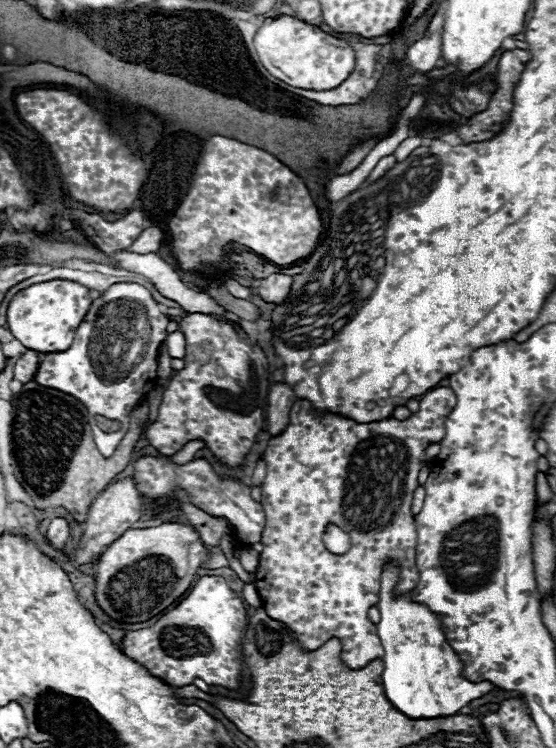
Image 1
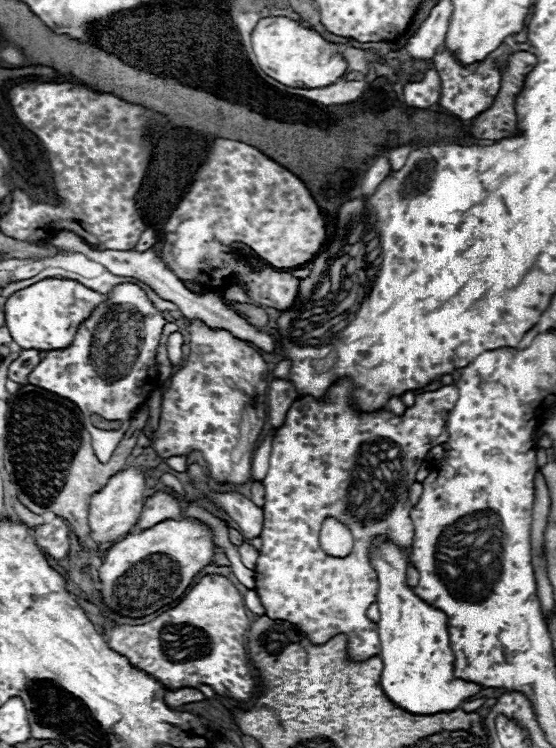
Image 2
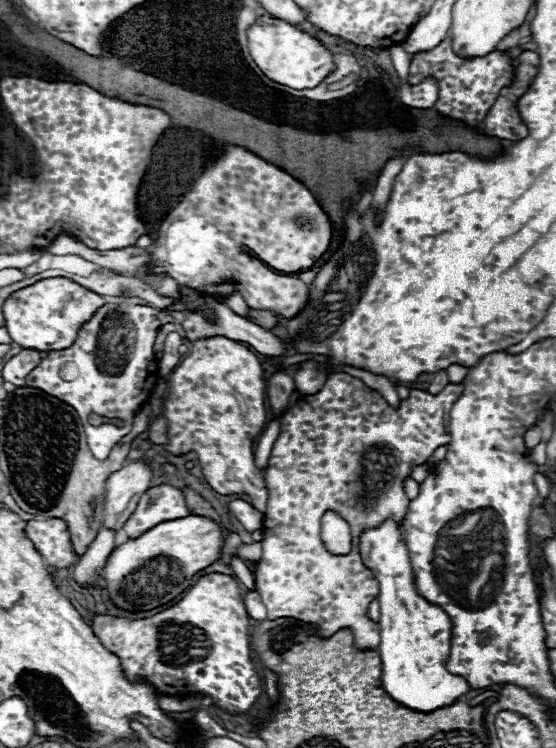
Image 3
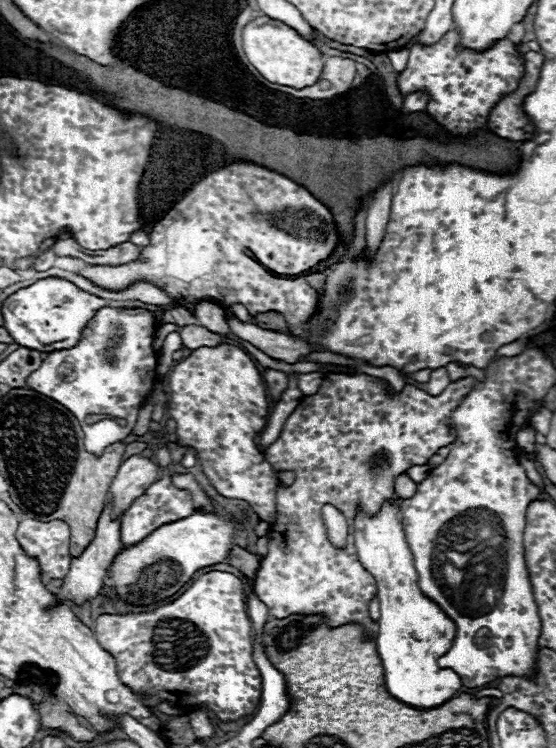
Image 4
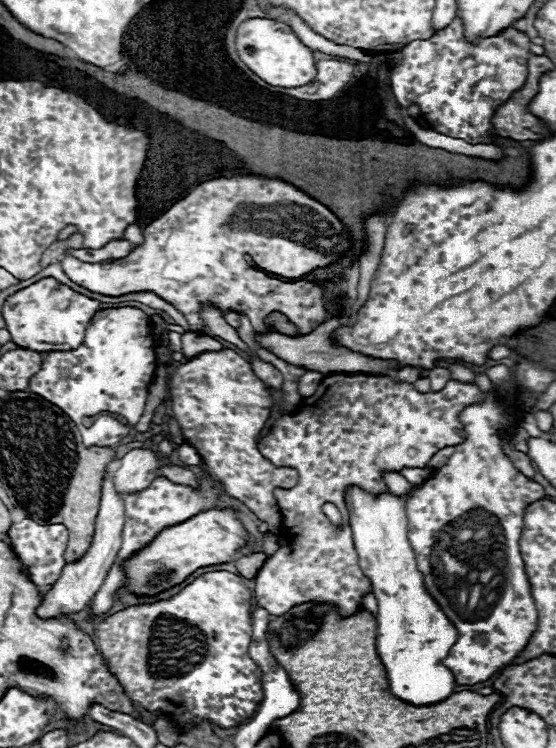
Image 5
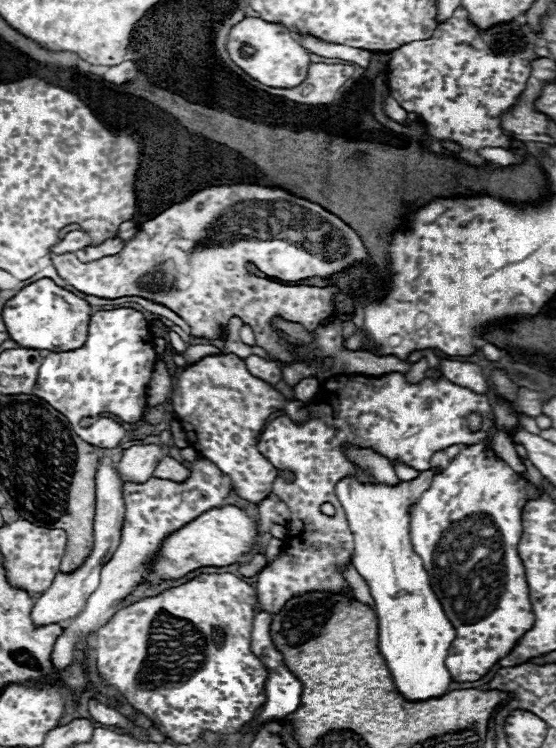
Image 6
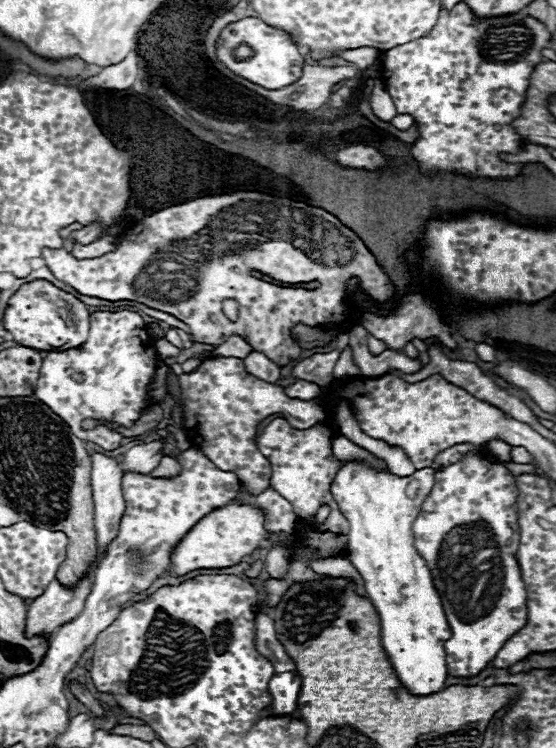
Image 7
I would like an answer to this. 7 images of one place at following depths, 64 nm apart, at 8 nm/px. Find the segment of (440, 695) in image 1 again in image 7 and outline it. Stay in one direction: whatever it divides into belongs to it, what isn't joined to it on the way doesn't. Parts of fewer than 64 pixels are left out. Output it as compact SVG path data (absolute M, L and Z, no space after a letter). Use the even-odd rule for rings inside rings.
M358 460L340 462L340 468L330 486L330 492L332 492L340 512L346 516L346 520L350 524L348 560L362 576L366 594L380 616L382 646L384 646L400 682L412 694L424 694L424 696L434 694L444 688L444 680L448 674L444 642L450 638L450 626L444 616L440 594L432 584L432 574L430 574L430 568L426 566L426 560L418 554L418 550L414 546L414 532L412 532L412 524L420 512L424 498L432 492L432 486L434 486L432 468L422 468L422 470L416 470L412 476L400 478L388 470L374 470L366 462L358 462Z

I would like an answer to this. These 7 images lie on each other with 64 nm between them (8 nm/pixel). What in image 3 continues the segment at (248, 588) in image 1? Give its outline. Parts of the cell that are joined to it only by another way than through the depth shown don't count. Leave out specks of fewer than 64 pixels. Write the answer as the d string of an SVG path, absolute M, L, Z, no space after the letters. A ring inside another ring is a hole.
M250 590L250 592L244 596L244 604L246 604L246 610L248 610L248 614L250 614L252 620L256 620L256 622L266 620L266 606L262 604L260 596L258 596L254 590Z

